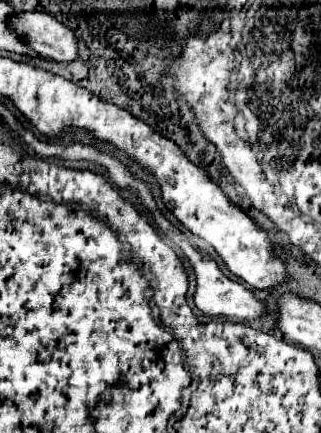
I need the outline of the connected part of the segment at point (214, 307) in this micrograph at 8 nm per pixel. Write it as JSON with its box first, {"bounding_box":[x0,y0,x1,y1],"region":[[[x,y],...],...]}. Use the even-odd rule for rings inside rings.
{"bounding_box":[187,250,267,322],"region":[[[189,250],[187,258],[191,260],[191,266],[197,276],[197,292],[195,292],[195,306],[207,314],[207,316],[225,316],[225,318],[239,318],[243,322],[261,318],[267,314],[267,306],[255,298],[251,290],[247,290],[243,284],[227,278],[217,262],[205,262],[203,256],[197,250]]]}

